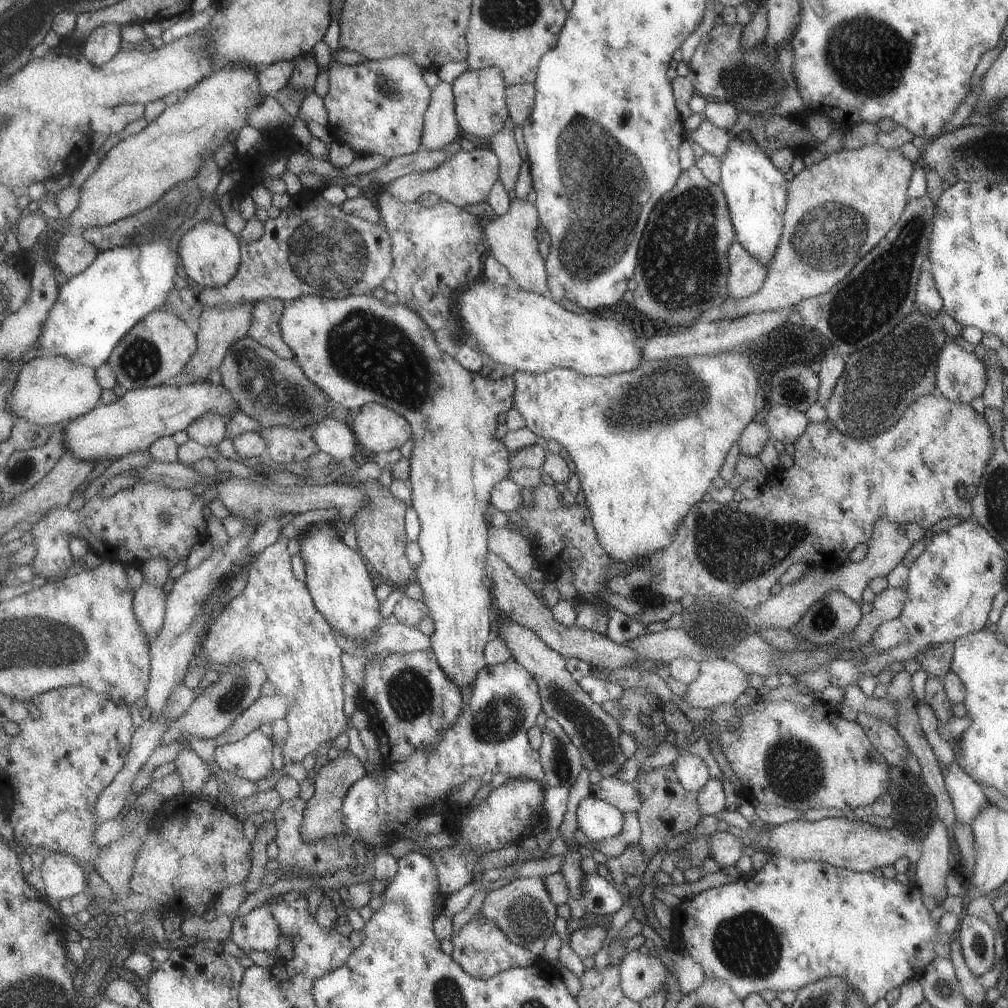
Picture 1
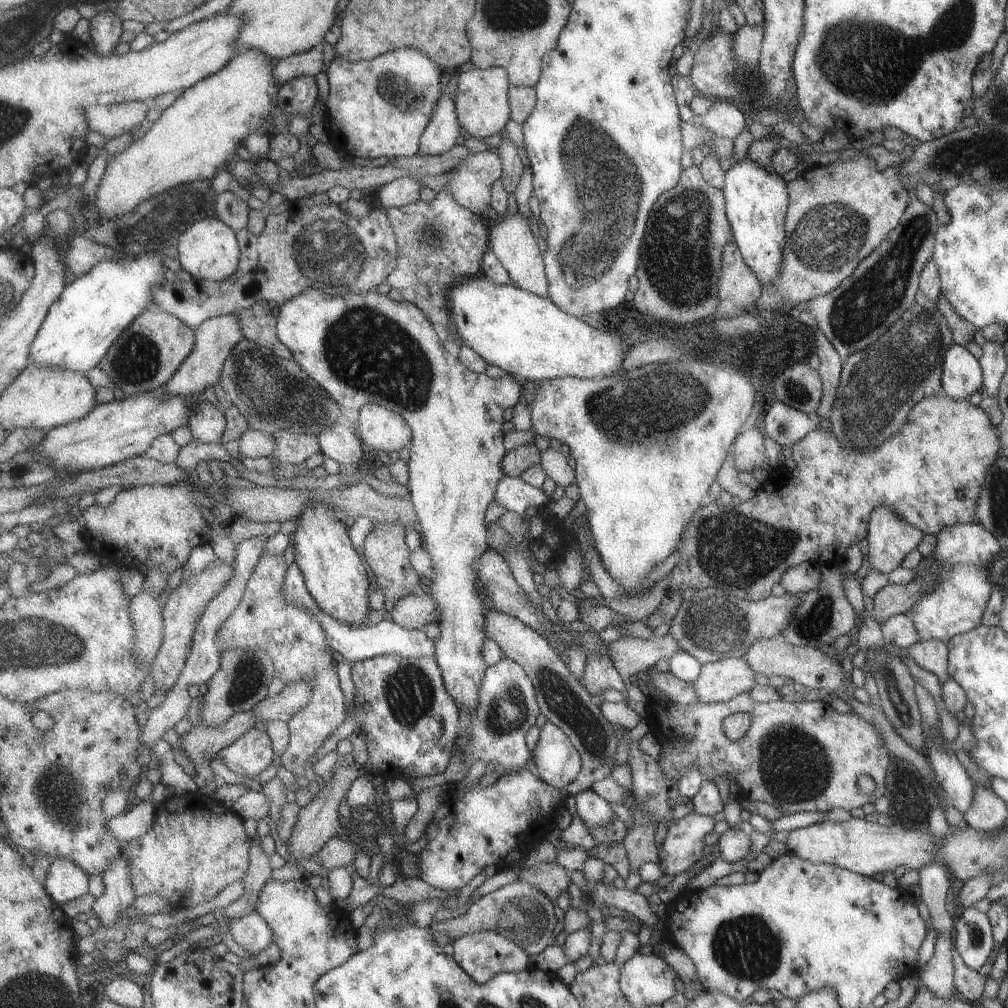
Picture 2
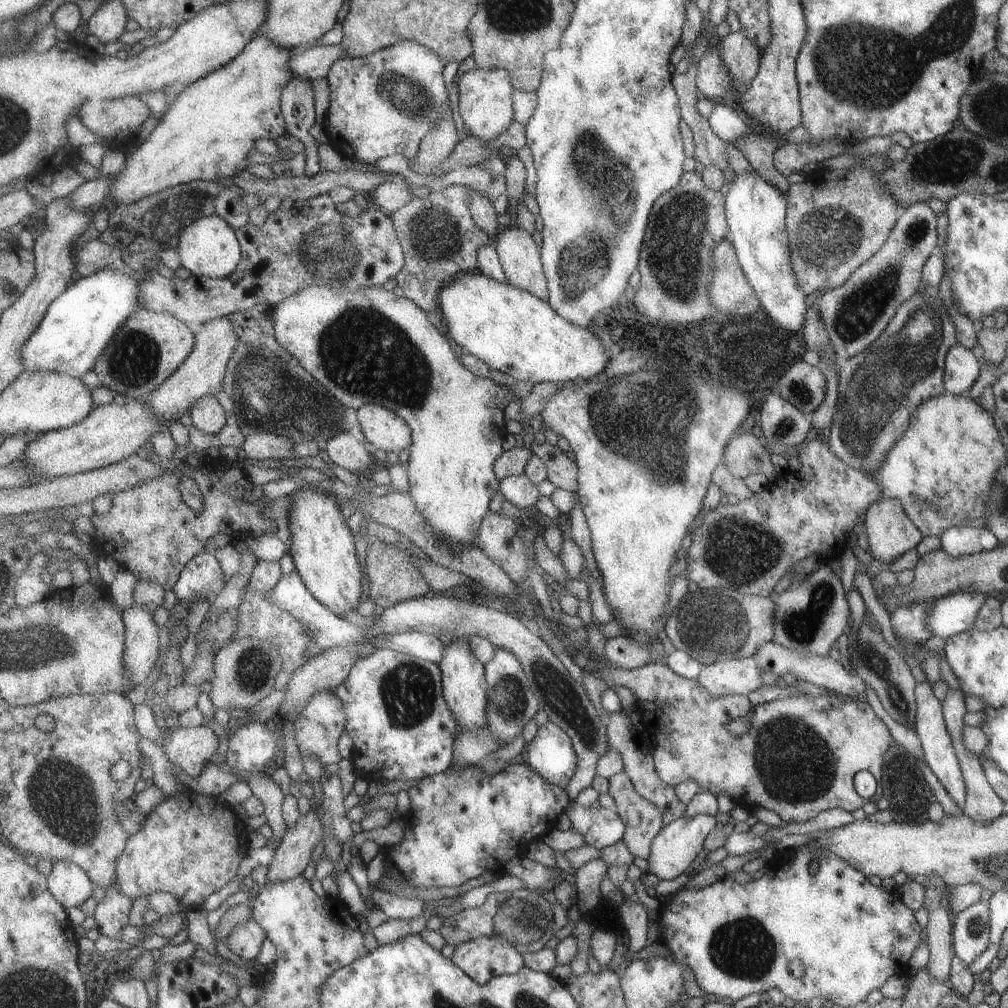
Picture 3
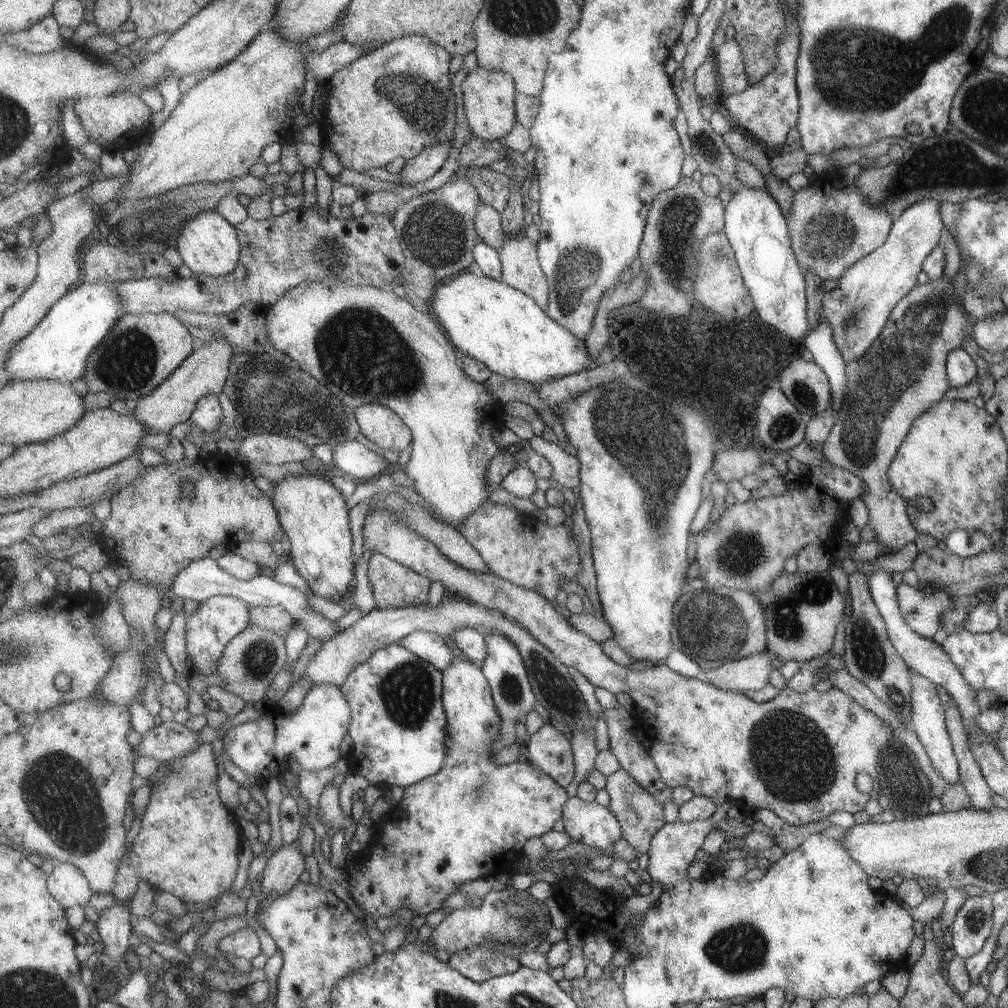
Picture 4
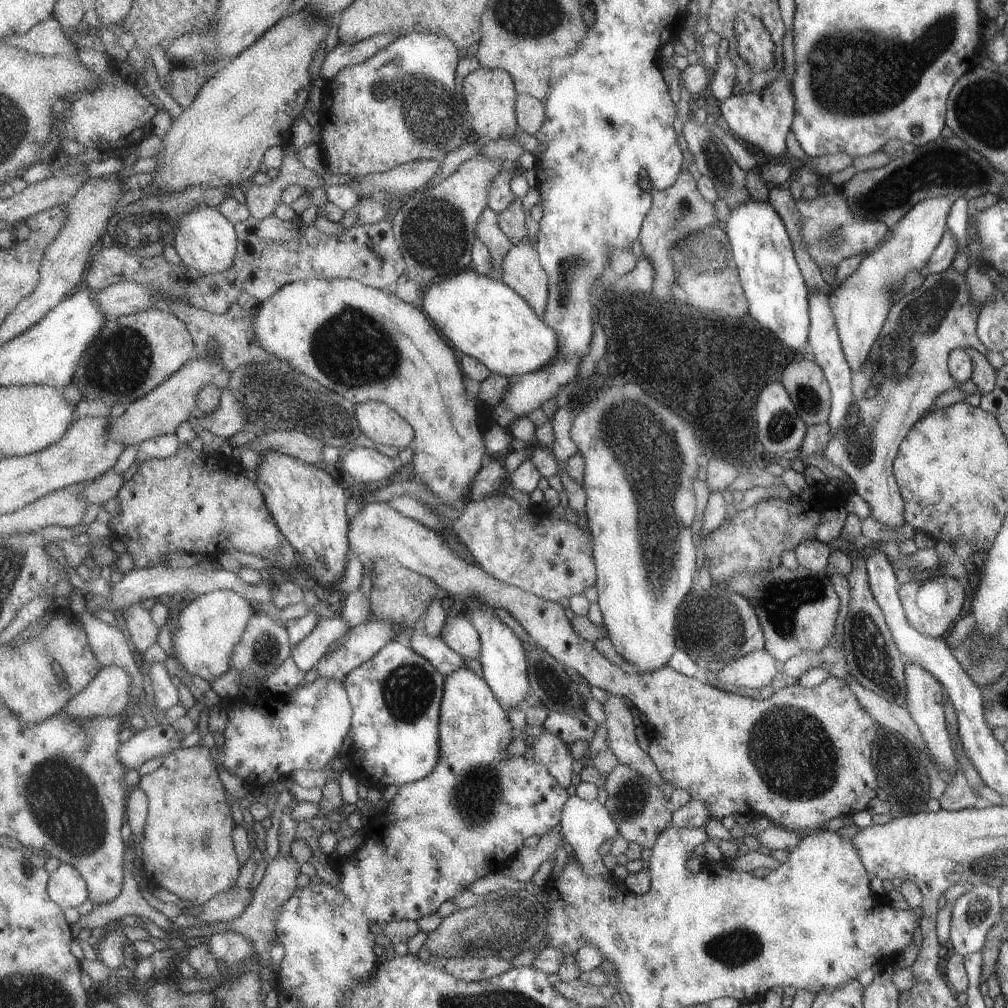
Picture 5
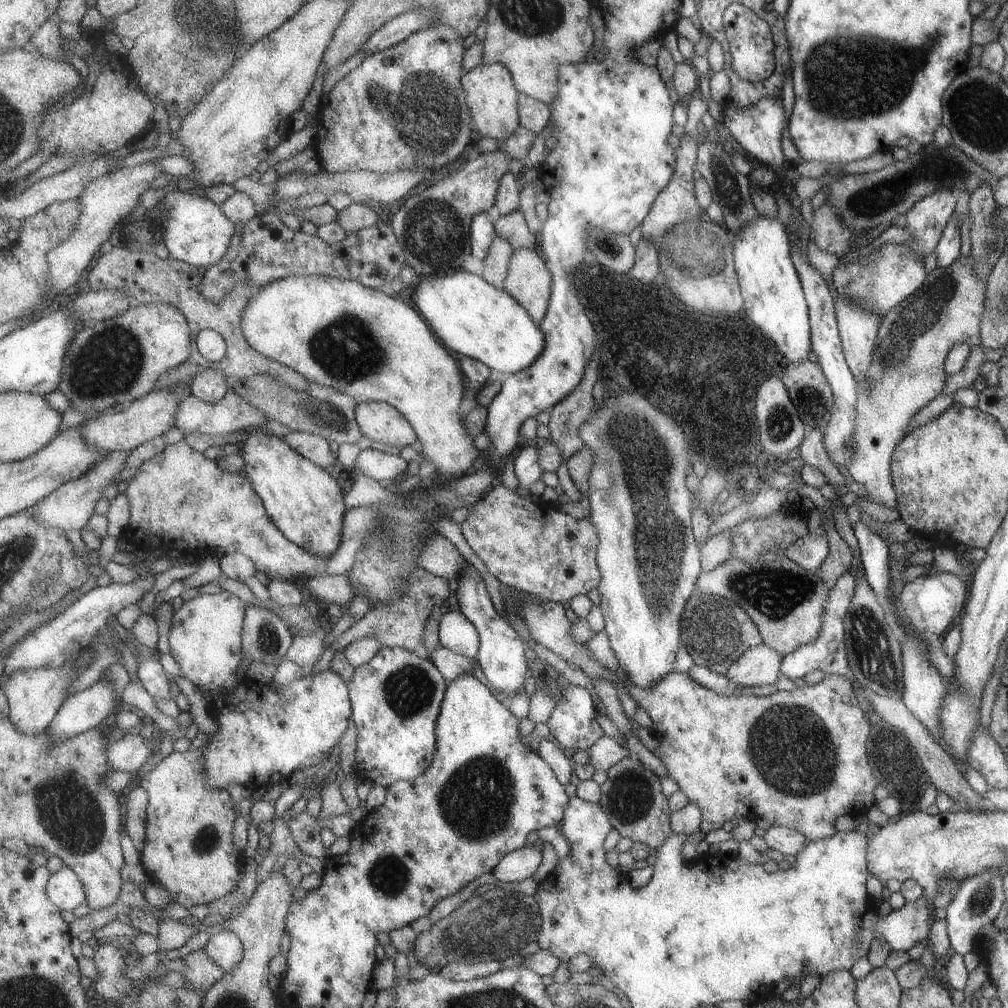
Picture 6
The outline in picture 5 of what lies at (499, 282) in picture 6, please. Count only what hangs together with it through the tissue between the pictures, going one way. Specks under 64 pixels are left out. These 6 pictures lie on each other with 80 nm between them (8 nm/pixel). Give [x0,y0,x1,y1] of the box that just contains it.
[477,210,509,280]

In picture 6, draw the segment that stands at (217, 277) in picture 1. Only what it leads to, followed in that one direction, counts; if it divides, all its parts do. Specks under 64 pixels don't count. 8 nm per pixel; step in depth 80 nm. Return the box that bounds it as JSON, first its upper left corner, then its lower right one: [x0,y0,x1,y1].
[157,189,237,269]

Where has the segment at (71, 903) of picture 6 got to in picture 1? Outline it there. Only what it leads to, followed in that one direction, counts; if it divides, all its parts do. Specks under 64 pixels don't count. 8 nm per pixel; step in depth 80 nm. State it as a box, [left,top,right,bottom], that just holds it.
[41,853,87,902]

